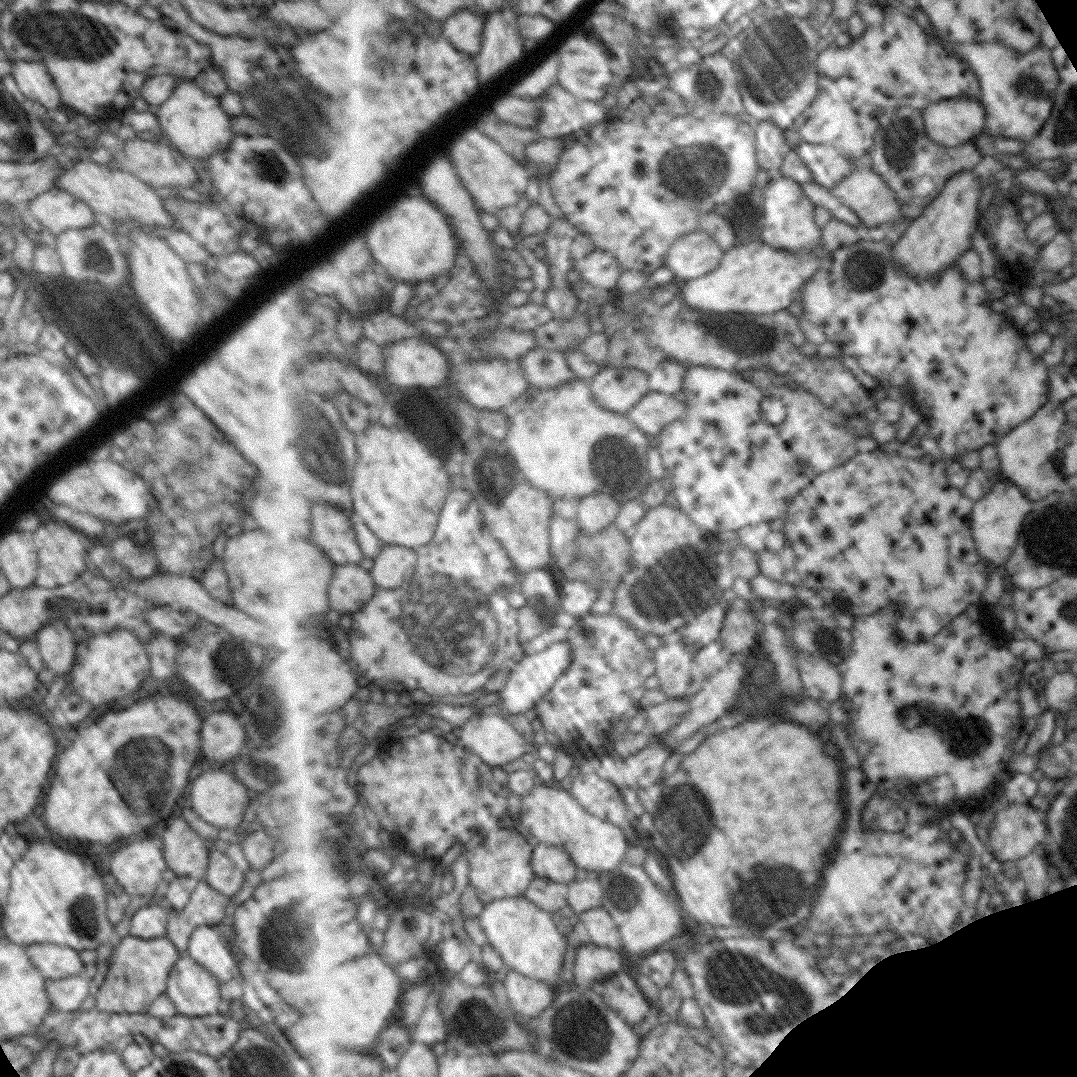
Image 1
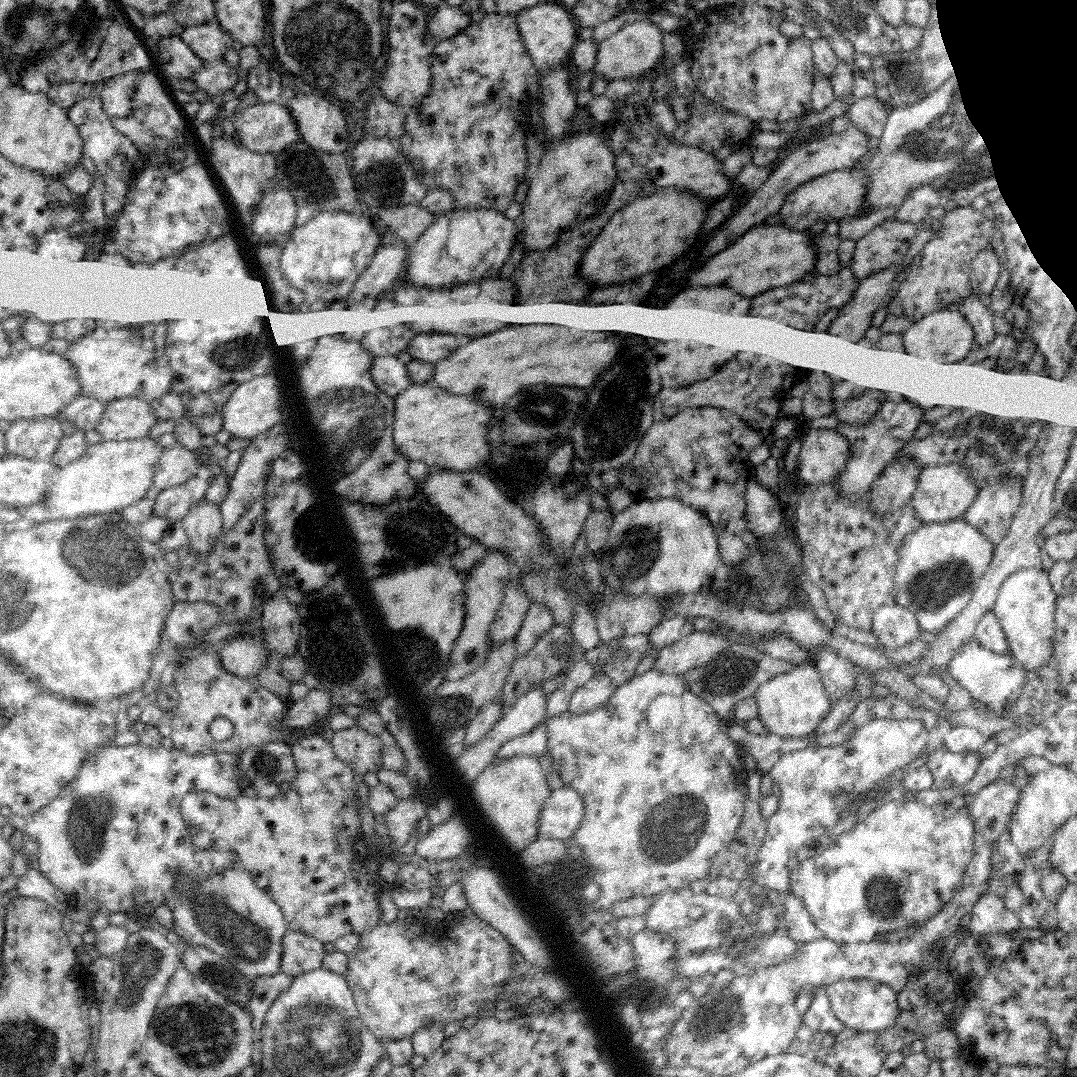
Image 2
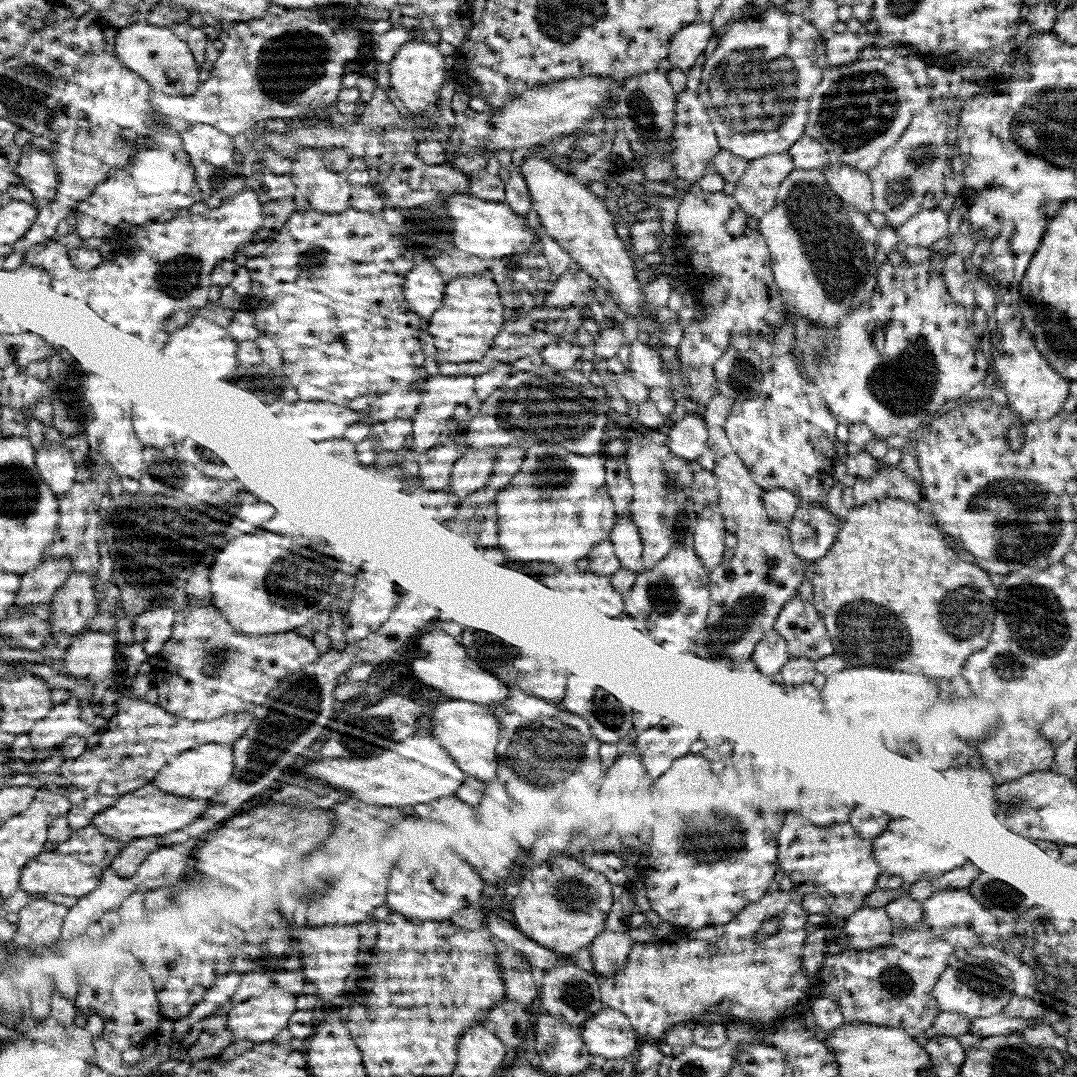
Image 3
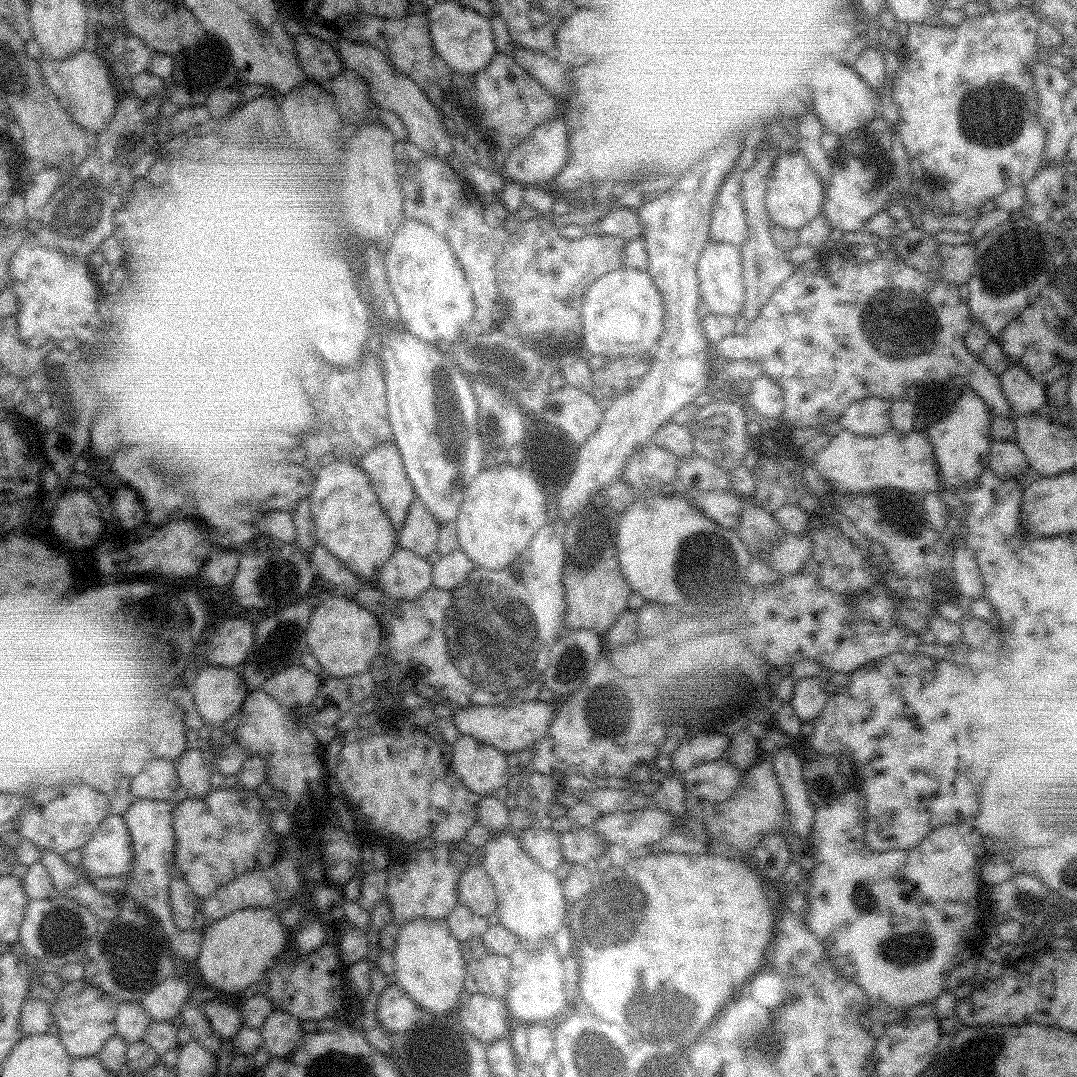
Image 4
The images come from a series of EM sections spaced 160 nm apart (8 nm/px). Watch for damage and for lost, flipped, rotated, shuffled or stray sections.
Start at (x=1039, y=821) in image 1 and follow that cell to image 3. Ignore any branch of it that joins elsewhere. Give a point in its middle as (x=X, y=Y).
(x=1037, y=392)

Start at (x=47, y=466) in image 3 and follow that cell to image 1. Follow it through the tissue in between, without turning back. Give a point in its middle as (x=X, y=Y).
(x=464, y=31)

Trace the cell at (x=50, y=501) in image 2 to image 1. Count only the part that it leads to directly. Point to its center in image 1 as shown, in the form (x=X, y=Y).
(x=554, y=816)

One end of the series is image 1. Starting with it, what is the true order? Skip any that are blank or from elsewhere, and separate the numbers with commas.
1, 4, 2, 3

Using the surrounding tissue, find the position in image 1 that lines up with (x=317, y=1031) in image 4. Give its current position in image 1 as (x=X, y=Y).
(x=455, y=1061)

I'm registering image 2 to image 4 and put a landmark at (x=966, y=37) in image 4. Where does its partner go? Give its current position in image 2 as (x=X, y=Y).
(x=973, y=872)

